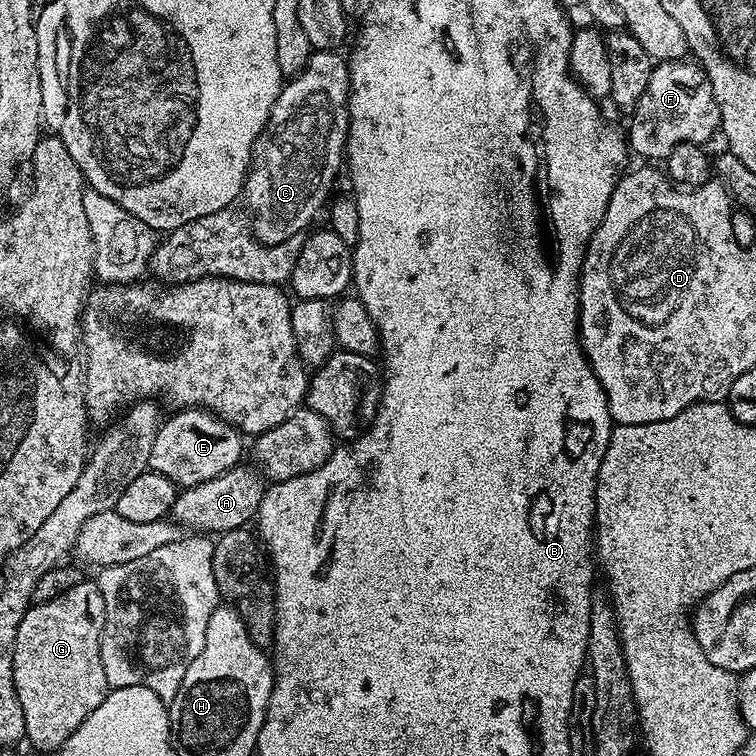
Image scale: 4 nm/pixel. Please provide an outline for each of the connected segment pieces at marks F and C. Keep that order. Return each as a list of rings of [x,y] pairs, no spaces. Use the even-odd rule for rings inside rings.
[[[691,59],[665,60],[657,63],[650,74],[650,82],[646,82],[646,94],[638,102],[638,106],[630,114],[632,125],[626,131],[628,147],[633,153],[645,156],[648,162],[667,161],[668,155],[679,144],[707,145],[712,135],[720,132],[720,111],[714,98],[714,90],[708,81],[708,75],[699,63]]]
[[[329,50],[327,52],[313,51],[312,56],[307,62],[307,66],[295,77],[291,77],[280,89],[280,94],[275,100],[274,106],[271,108],[270,118],[267,120],[267,125],[263,128],[262,134],[256,140],[256,144],[252,149],[252,167],[249,169],[248,176],[244,180],[244,191],[242,193],[243,200],[246,200],[247,206],[256,212],[256,220],[254,216],[254,231],[256,240],[264,245],[280,245],[288,240],[295,239],[300,232],[306,229],[317,216],[318,212],[327,205],[331,197],[331,190],[334,182],[344,166],[346,156],[349,114],[348,114],[348,96],[349,96],[349,72],[348,63],[345,57],[340,57],[337,51]]]

